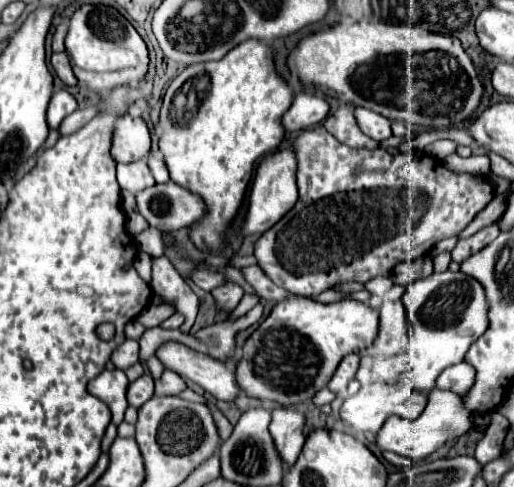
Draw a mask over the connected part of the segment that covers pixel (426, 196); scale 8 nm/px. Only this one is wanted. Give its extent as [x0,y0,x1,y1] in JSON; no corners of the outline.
[254,124,494,296]

